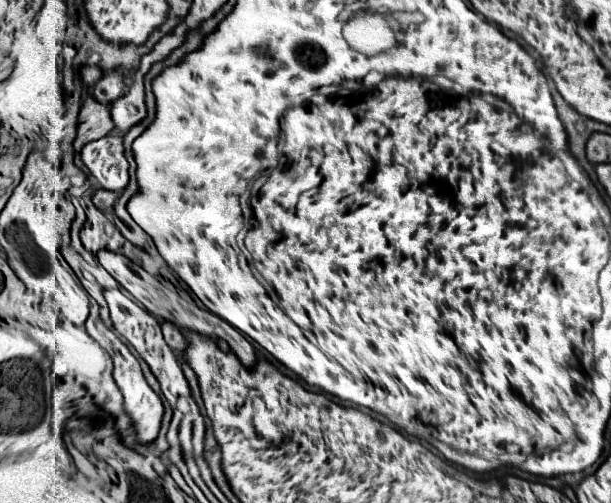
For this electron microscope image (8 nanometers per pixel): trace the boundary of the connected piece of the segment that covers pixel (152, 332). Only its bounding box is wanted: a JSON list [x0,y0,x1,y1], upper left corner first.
[104,289,190,407]

